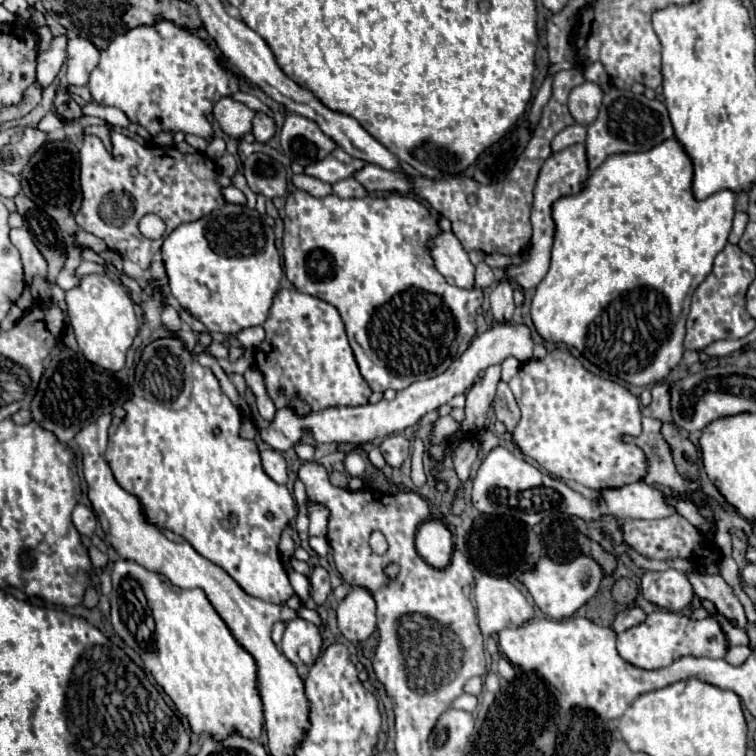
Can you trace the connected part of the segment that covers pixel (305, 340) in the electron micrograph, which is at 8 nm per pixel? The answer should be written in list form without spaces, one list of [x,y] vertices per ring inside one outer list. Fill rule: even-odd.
[[[280,289],[264,329],[266,339],[260,351],[256,349],[256,367],[264,373],[268,395],[276,407],[288,405],[294,393],[312,409],[368,403],[372,389],[360,375],[336,307],[296,289]]]

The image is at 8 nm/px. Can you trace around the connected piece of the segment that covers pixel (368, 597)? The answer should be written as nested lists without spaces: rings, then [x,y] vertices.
[[[352,585],[346,599],[340,601],[338,629],[352,643],[366,641],[376,629],[376,601],[366,587]]]

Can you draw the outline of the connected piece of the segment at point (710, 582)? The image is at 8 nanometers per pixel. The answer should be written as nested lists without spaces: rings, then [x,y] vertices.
[[[688,573],[688,579],[694,587],[694,593],[700,599],[712,601],[716,605],[716,611],[722,613],[726,619],[736,621],[736,625],[740,629],[748,627],[748,619],[746,619],[746,611],[744,611],[742,603],[738,601],[734,589],[722,579],[720,573],[716,573],[716,575]]]

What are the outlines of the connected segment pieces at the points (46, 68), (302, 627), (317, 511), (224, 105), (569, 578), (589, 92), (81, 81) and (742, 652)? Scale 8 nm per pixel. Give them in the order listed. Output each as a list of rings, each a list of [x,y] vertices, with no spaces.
[[[58,35],[52,39],[50,47],[46,51],[38,53],[38,69],[36,69],[36,77],[38,83],[46,89],[58,75],[60,67],[66,61],[66,35]]]
[[[300,617],[292,619],[286,623],[286,631],[284,631],[284,637],[282,637],[282,653],[288,657],[290,663],[294,663],[300,673],[306,671],[304,667],[308,667],[300,657],[298,657],[298,649],[306,645],[310,647],[310,653],[312,653],[312,661],[318,657],[320,653],[320,645],[322,645],[322,637],[320,637],[320,631],[314,623],[308,623]]]
[[[306,501],[308,519],[310,519],[310,535],[326,535],[328,533],[328,509],[316,501]]]
[[[224,97],[214,105],[214,119],[220,123],[222,131],[230,137],[240,139],[244,133],[252,129],[254,111],[248,109],[244,103],[234,101],[232,97]]]
[[[580,555],[576,561],[564,563],[564,565],[552,563],[548,557],[542,557],[532,571],[522,575],[520,581],[526,585],[526,589],[534,597],[534,603],[546,617],[566,619],[566,617],[572,617],[582,605],[586,605],[596,595],[602,577],[604,573],[600,565],[594,559]]]
[[[584,81],[576,89],[572,89],[570,99],[568,99],[568,107],[570,107],[574,121],[580,125],[590,125],[600,111],[602,97],[604,97],[602,87],[592,81]]]
[[[70,35],[68,39],[68,73],[66,79],[70,85],[86,85],[92,69],[96,67],[100,51],[88,39],[80,39],[80,35]]]
[[[730,647],[726,653],[726,661],[730,665],[742,665],[750,655],[750,647]]]

